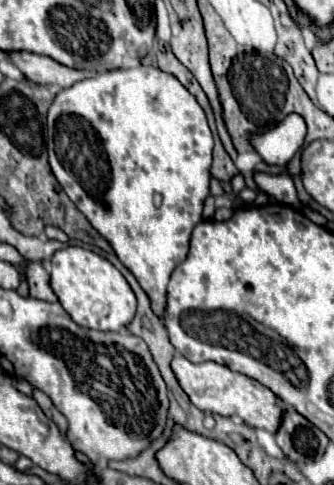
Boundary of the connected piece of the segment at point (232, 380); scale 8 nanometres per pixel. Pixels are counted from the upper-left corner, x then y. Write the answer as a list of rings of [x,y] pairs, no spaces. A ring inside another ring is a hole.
[[[176,355],[172,359],[172,369],[178,377],[178,383],[190,397],[190,401],[208,413],[216,413],[222,417],[240,417],[246,425],[254,429],[264,429],[270,433],[276,433],[278,427],[282,425],[282,405],[278,405],[278,397],[258,381],[242,375],[242,373],[232,373],[226,365],[218,363],[190,363],[186,357]]]

